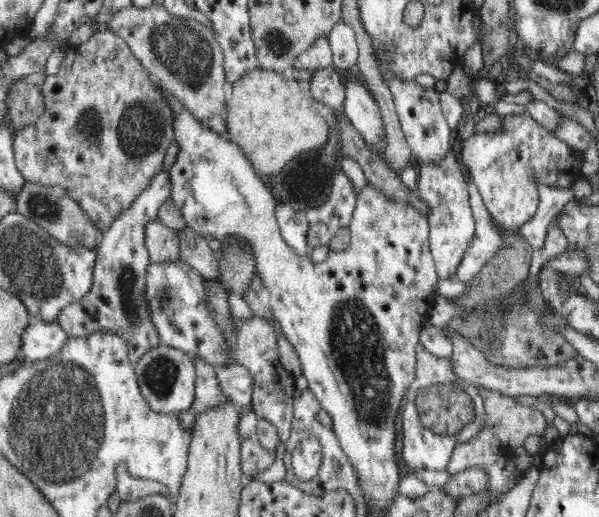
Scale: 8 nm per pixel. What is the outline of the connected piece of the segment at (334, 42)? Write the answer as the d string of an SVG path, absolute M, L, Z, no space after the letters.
M343 22L337 24L328 34L329 45L332 51L334 68L348 70L357 65L358 45L353 29Z

